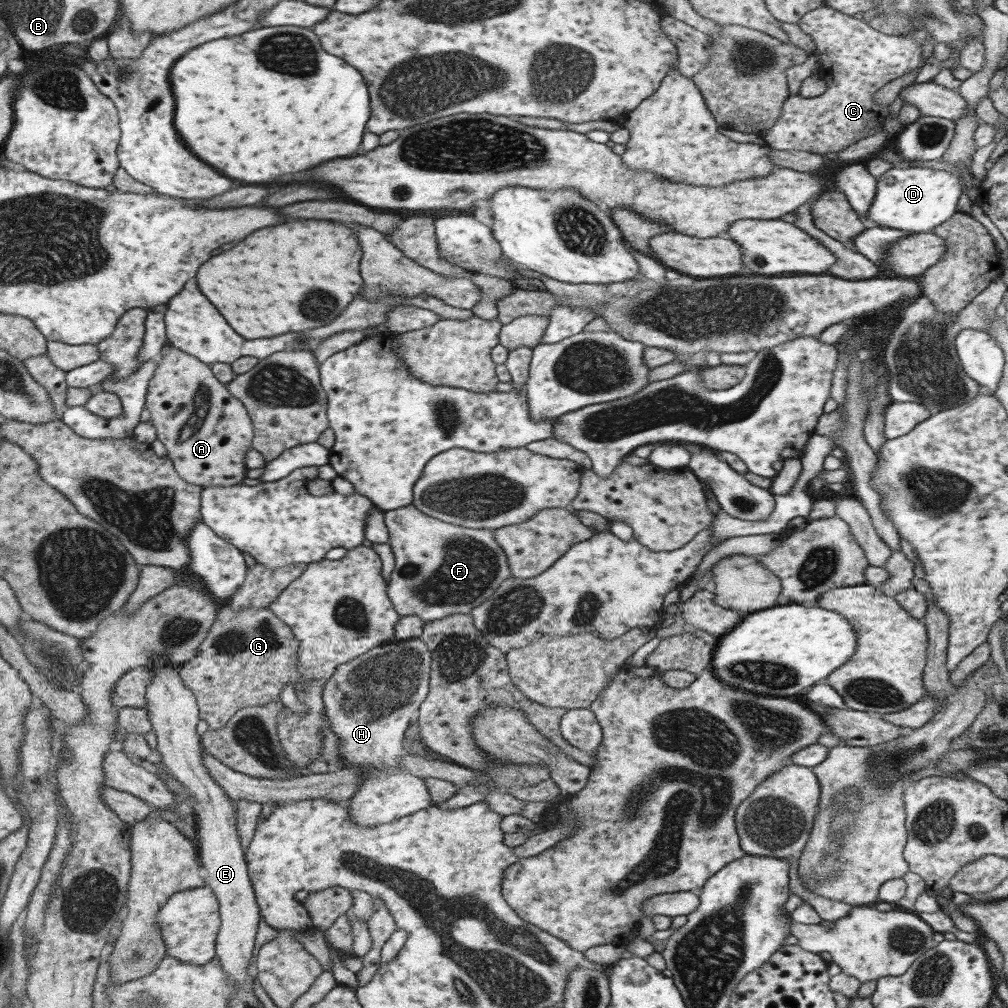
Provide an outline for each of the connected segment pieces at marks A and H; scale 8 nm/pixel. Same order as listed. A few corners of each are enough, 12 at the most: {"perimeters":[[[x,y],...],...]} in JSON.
{"perimeters":[[[161,345],[146,388],[181,480],[239,485],[248,412],[209,365]],[[420,638],[337,666],[321,690],[357,825],[432,805],[395,768],[428,693]]]}

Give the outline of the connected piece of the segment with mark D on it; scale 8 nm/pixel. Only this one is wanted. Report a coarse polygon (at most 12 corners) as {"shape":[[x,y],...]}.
{"shape":[[891,167],[867,208],[874,226],[929,233],[955,213],[959,176]]}

